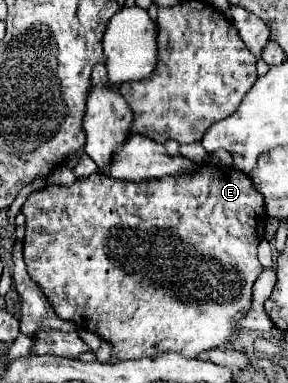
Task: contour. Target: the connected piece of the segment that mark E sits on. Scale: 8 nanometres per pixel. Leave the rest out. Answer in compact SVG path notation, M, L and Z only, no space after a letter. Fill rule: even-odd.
M199 167L189 175L175 175L163 179L147 179L147 181L123 181L103 175L101 171L95 171L87 179L77 179L71 187L47 185L43 189L33 191L23 203L21 211L27 217L25 223L27 233L23 243L25 243L25 265L31 279L47 295L55 313L61 319L73 321L79 329L85 331L91 329L101 339L109 341L113 345L113 357L119 361L155 357L169 351L181 353L185 357L199 357L201 351L223 347L235 335L233 323L237 323L237 319L241 319L241 315L249 311L251 289L259 271L263 269L263 265L257 259L257 245L265 233L267 213L265 213L263 195L255 191L251 179L245 173L233 167Z

